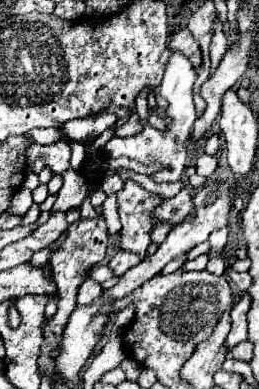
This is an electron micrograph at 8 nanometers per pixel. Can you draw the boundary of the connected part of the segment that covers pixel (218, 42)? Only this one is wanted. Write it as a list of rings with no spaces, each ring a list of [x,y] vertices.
[[[216,18],[212,26],[214,26],[214,36],[212,36],[212,44],[210,44],[210,62],[212,62],[210,72],[216,70],[216,66],[218,66],[218,62],[220,62],[220,56],[224,56],[226,46],[228,46],[228,36],[226,36],[226,32],[224,32],[222,20]]]

